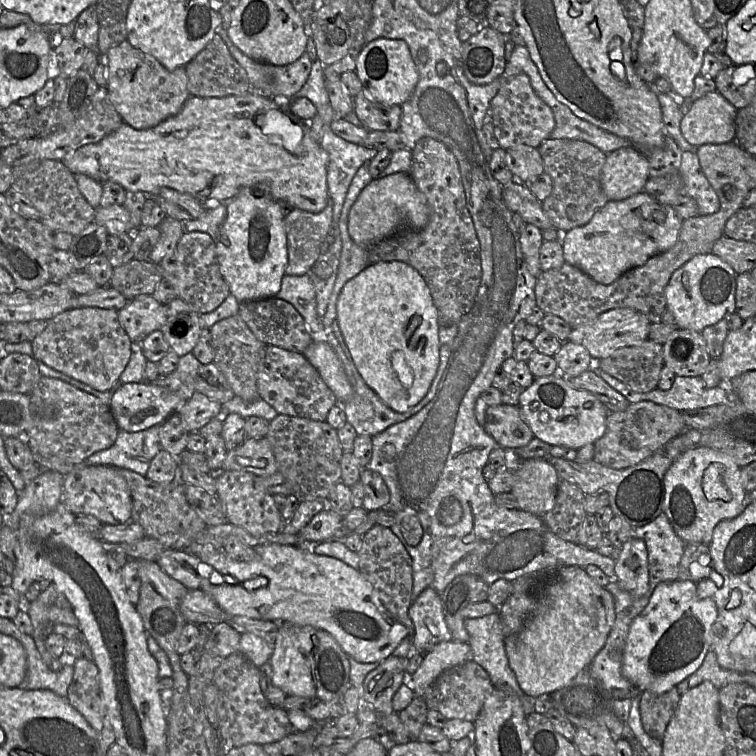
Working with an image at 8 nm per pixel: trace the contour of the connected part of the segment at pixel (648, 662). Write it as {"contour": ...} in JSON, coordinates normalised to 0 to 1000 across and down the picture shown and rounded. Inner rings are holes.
{"contour":[[[897,766],[873,770],[853,806],[833,827],[823,873],[823,893],[848,915],[860,914],[866,919],[874,919],[894,909],[923,886],[937,860],[942,858],[947,843],[942,827],[948,816],[950,808],[944,794],[925,790],[921,771]]]}

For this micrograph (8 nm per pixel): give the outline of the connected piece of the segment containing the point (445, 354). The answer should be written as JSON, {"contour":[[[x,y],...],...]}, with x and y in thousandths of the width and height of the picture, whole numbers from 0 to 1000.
{"contour":[[[591,455],[583,456],[581,484],[565,521],[560,525],[560,528],[553,534],[550,534],[548,538],[545,538],[544,541],[541,541],[538,545],[534,546],[526,546],[519,542],[517,540],[515,540],[499,524],[499,521],[481,505],[480,500],[474,493],[468,480],[463,479],[463,487],[470,500],[470,508],[468,508],[468,517],[466,525],[459,532],[452,534],[459,558],[467,563],[472,575],[487,575],[492,578],[521,561],[541,554],[542,552],[553,546],[558,540],[561,540],[573,528],[578,512],[581,509],[581,505],[591,484],[594,471],[595,471],[595,458]]]}

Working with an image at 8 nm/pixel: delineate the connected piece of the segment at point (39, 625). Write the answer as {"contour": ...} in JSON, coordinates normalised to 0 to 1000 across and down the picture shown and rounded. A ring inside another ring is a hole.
{"contour":[[[73,772],[54,783],[42,796],[34,799],[34,808],[44,828],[42,844],[49,860],[61,881],[69,888],[81,885],[86,877],[86,866],[74,869],[60,853],[60,833],[65,824],[79,824],[103,829],[103,820],[97,804],[86,787],[81,784]]]}

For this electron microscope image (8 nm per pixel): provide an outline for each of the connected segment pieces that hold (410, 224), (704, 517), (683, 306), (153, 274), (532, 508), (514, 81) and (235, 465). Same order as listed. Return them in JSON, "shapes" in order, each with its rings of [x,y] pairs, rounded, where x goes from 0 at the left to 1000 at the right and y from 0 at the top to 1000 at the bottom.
{"shapes":[[[[525,228],[495,235],[475,257],[460,286],[460,307],[467,320],[487,329],[496,321],[534,304],[557,304],[569,288],[563,261],[548,243],[541,229]]],[[[922,591],[905,598],[878,630],[880,657],[877,679],[893,705],[906,718],[929,718],[938,724],[946,696],[981,679],[988,667],[988,652],[981,642],[980,619],[962,601],[935,591]]],[[[942,335],[925,336],[894,356],[880,380],[881,410],[893,421],[898,435],[927,439],[972,413],[975,361]]],[[[175,343],[151,354],[144,377],[172,398],[183,390],[201,390],[214,369],[210,349]]],[[[701,607],[688,611],[681,623],[681,635],[676,652],[685,664],[687,675],[718,684],[733,669],[741,638],[737,623],[725,607]]],[[[694,97],[671,103],[664,110],[656,127],[649,132],[648,157],[659,192],[667,198],[687,192],[713,196],[722,184],[728,183],[734,168],[729,143],[708,123]]],[[[352,578],[325,579],[316,591],[300,597],[294,623],[321,623],[354,631],[368,623],[358,589]]]]}

